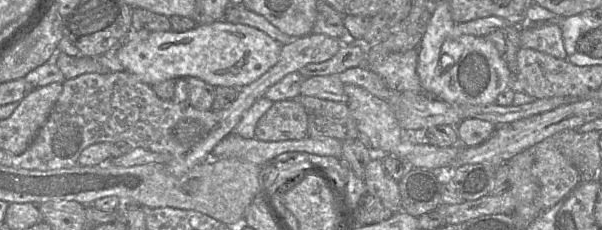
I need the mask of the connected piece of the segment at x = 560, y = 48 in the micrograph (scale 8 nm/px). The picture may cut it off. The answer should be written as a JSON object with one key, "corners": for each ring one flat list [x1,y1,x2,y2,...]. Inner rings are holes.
{"corners":[[535,22,521,28,520,48,534,49,558,59,567,59,562,30,557,22]]}

